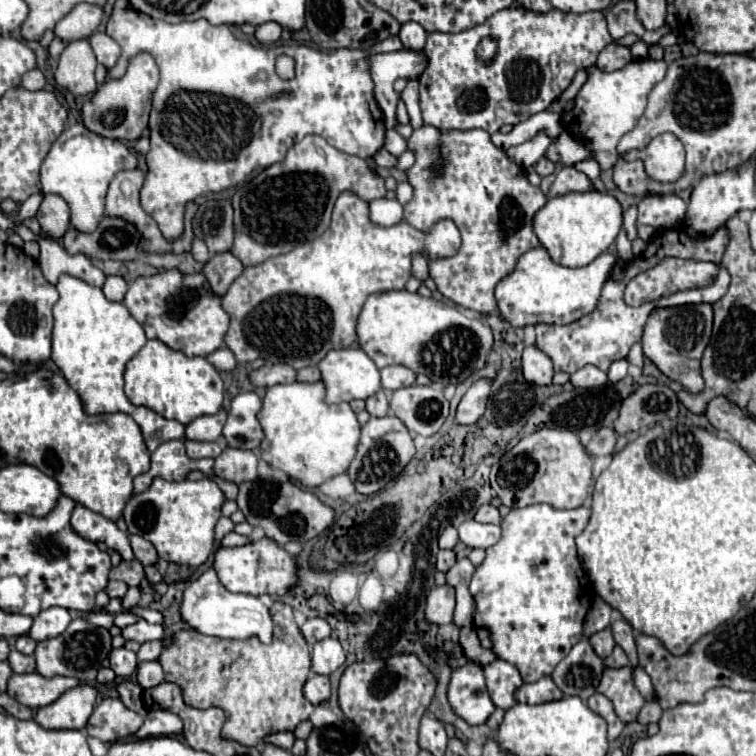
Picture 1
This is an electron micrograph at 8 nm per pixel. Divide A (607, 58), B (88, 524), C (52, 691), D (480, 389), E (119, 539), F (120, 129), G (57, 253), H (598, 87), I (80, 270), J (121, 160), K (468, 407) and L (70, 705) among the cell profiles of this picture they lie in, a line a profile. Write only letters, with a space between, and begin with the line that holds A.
A
B E
C
D K
F
G I
H
J
L

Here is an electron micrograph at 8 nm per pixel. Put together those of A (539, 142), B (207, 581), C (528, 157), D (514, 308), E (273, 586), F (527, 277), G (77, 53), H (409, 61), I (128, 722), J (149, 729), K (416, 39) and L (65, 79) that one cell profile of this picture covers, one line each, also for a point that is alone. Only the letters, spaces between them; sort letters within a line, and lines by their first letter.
A C
B
D F
E
G L
H
I
J
K

